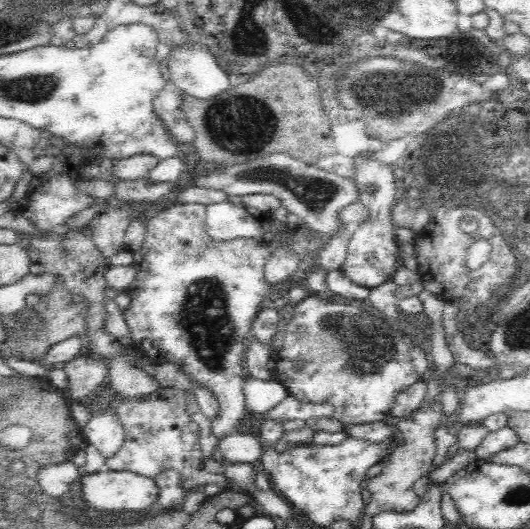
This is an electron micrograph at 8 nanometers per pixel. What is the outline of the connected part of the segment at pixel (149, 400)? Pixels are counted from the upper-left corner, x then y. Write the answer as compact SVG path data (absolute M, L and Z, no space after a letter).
M159 388L147 396L116 401L114 412L121 421L125 436L119 452L106 460L111 471L154 477L164 470L173 469L187 494L201 489L205 486L203 484L209 484L211 478L215 478L211 474L201 474L200 426L187 414L189 402L183 392L179 388Z

